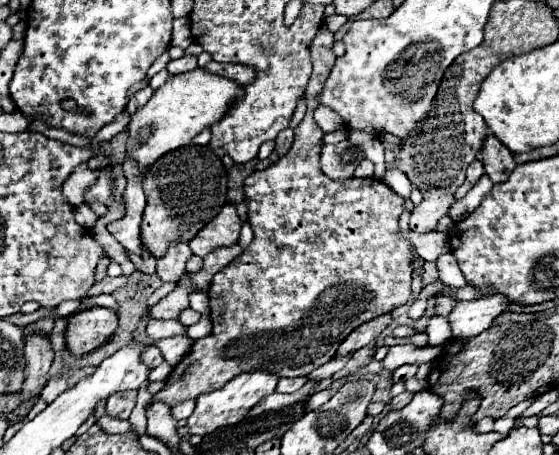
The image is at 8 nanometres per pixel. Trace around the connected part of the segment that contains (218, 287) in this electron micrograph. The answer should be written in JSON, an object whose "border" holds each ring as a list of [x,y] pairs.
{"border":[[[322,27],[316,37],[312,39],[310,43],[310,53],[312,53],[312,63],[314,63],[314,71],[312,71],[312,77],[308,81],[308,111],[306,111],[306,117],[304,121],[294,129],[294,143],[290,147],[290,151],[280,157],[274,165],[270,165],[268,169],[264,171],[254,171],[250,177],[246,177],[244,181],[244,199],[248,203],[248,221],[254,229],[254,241],[250,243],[248,249],[244,249],[244,253],[240,257],[236,257],[228,267],[224,267],[222,271],[218,271],[212,279],[212,285],[208,289],[208,295],[210,295],[210,317],[212,317],[212,333],[208,337],[202,337],[194,343],[192,351],[174,367],[174,371],[170,373],[168,377],[168,383],[166,387],[156,393],[154,399],[160,399],[162,403],[168,403],[170,407],[174,407],[176,403],[180,403],[182,399],[196,399],[200,393],[210,393],[214,389],[220,389],[224,387],[232,377],[240,375],[242,371],[270,371],[270,373],[276,373],[278,377],[306,377],[310,371],[314,371],[316,367],[324,365],[326,361],[330,361],[336,353],[336,347],[338,343],[342,343],[356,327],[360,327],[362,323],[366,321],[372,321],[384,313],[390,313],[392,309],[404,305],[408,299],[410,299],[410,279],[412,279],[412,269],[410,269],[410,249],[412,245],[402,237],[400,233],[400,225],[398,225],[398,217],[402,215],[404,211],[404,199],[394,193],[386,183],[382,181],[376,181],[376,177],[368,177],[368,179],[356,179],[356,177],[350,177],[350,179],[328,179],[322,169],[320,169],[320,149],[322,149],[322,139],[324,139],[324,131],[320,131],[320,127],[316,125],[314,121],[314,109],[320,105],[318,101],[318,95],[320,91],[324,89],[324,81],[328,79],[332,67],[334,67],[334,61],[336,61],[336,55],[332,53],[332,43],[334,43],[334,33],[330,33],[326,27]]]}

